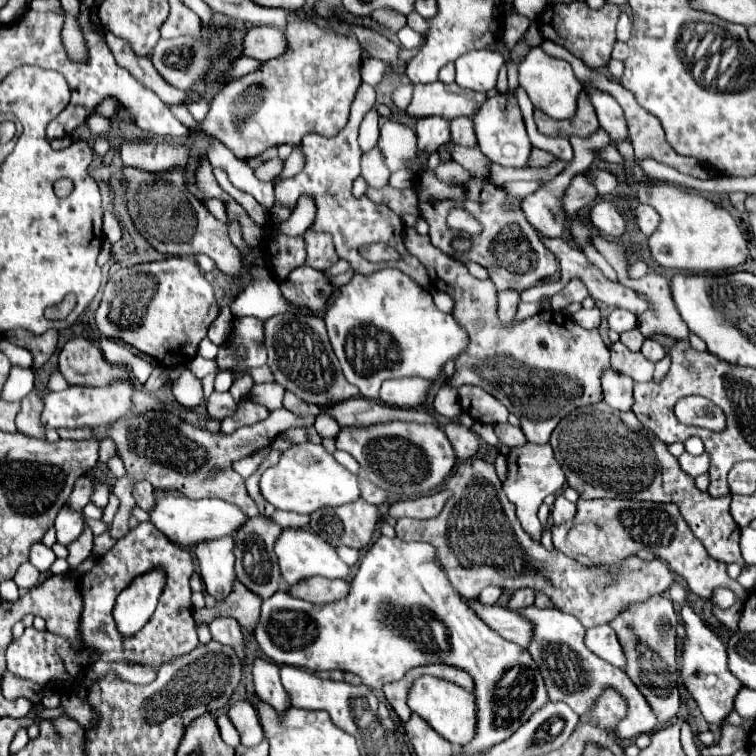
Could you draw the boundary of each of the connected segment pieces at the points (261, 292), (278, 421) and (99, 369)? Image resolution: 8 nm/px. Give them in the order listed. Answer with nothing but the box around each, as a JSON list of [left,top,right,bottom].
[[230,266,315,320],[87,408,315,558],[57,336,131,386]]

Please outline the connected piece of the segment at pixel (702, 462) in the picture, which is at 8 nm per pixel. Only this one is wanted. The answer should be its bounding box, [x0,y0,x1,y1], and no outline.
[679,452,709,478]

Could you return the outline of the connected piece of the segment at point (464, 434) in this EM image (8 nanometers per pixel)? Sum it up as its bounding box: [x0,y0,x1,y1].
[445,422,479,460]

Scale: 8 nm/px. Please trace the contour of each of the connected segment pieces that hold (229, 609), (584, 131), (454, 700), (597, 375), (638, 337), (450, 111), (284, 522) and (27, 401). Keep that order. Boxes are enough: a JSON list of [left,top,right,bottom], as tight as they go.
[[193,580,263,632],[535,92,599,138],[407,676,477,748],[405,228,609,444],[621,328,645,352],[405,82,487,118],[271,510,309,530],[17,388,45,438]]

